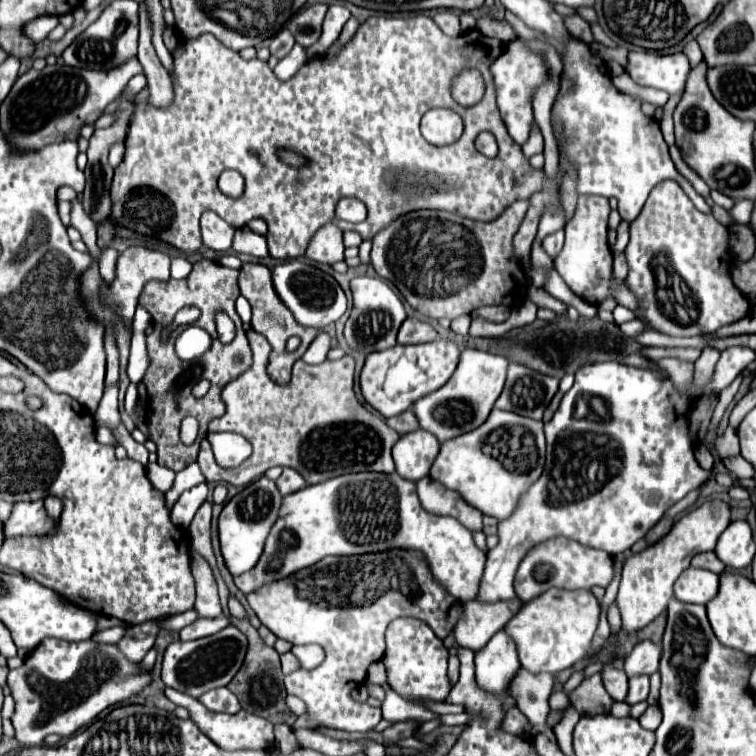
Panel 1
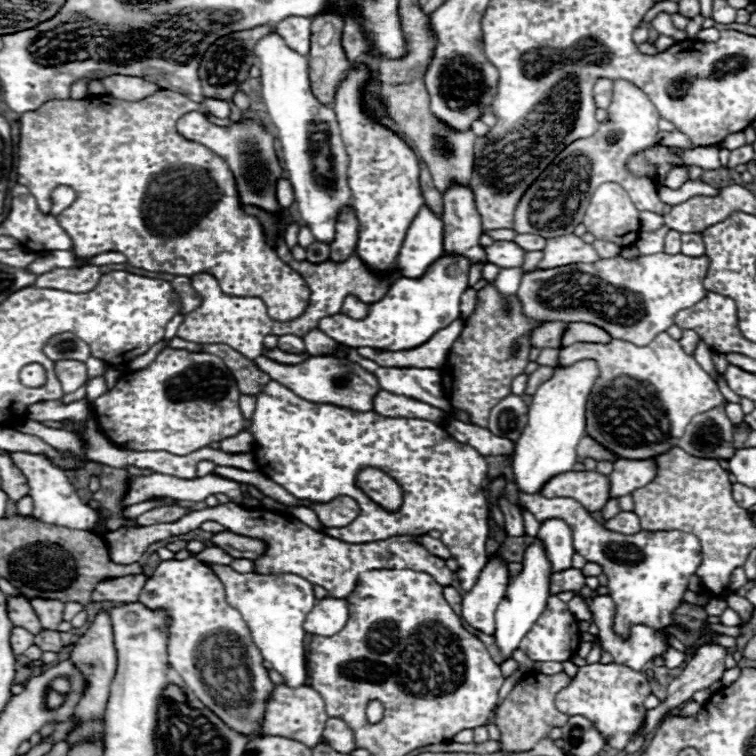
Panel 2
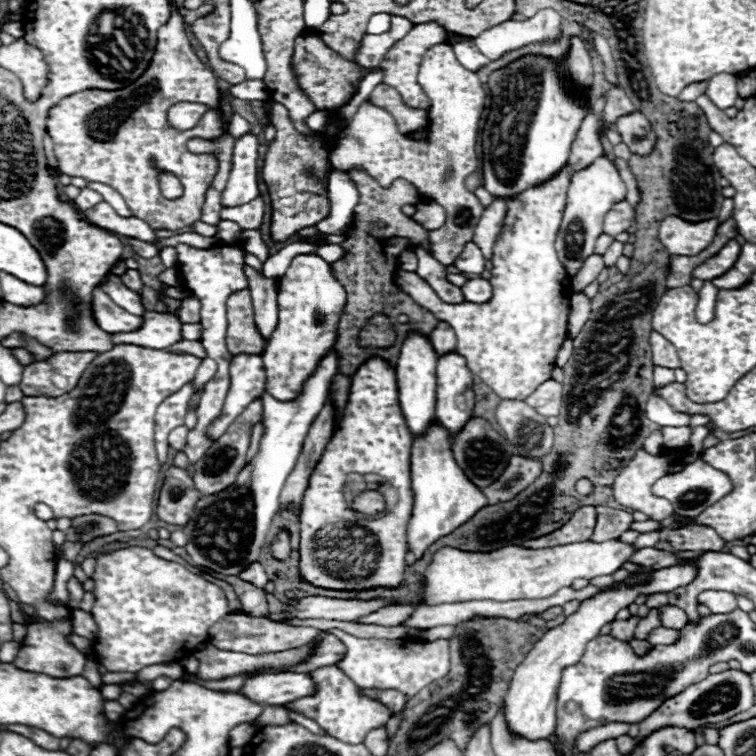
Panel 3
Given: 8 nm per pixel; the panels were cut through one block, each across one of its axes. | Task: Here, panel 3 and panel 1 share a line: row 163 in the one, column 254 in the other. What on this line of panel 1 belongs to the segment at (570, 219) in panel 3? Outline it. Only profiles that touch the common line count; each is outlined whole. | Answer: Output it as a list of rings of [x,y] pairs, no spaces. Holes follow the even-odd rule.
[[[388,550],[380,554],[362,554],[348,558],[328,556],[318,564],[304,568],[288,576],[286,580],[266,584],[264,588],[248,596],[248,604],[252,606],[260,622],[266,628],[270,628],[278,638],[288,640],[292,644],[320,644],[326,652],[320,672],[292,672],[284,678],[288,694],[298,696],[308,706],[308,718],[298,718],[296,726],[316,728],[318,724],[324,724],[328,728],[344,732],[368,732],[382,720],[380,708],[358,704],[352,698],[352,692],[364,684],[368,666],[382,658],[386,626],[400,616],[412,616],[426,622],[434,630],[434,634],[444,640],[452,632],[460,616],[462,604],[456,602],[452,596],[448,596],[444,588],[430,576],[432,574],[428,572],[422,554],[412,550]]]

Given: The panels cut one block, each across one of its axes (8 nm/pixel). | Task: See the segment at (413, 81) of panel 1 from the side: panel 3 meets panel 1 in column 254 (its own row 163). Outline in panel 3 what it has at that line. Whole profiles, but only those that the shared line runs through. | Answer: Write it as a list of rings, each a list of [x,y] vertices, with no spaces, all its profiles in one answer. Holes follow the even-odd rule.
[[[172,10],[168,24],[158,32],[154,58],[142,78],[122,90],[82,90],[50,108],[46,130],[54,140],[60,170],[68,176],[112,186],[122,194],[132,216],[148,222],[154,230],[176,230],[194,224],[200,220],[206,190],[218,172],[218,160],[210,154],[192,154],[186,142],[192,138],[218,138],[226,126],[216,110],[208,110],[194,128],[176,130],[168,124],[168,108],[178,102],[218,106],[218,84],[214,72],[194,54],[182,16]],[[160,170],[180,178],[184,186],[180,198],[168,200],[162,196],[158,186]]]

